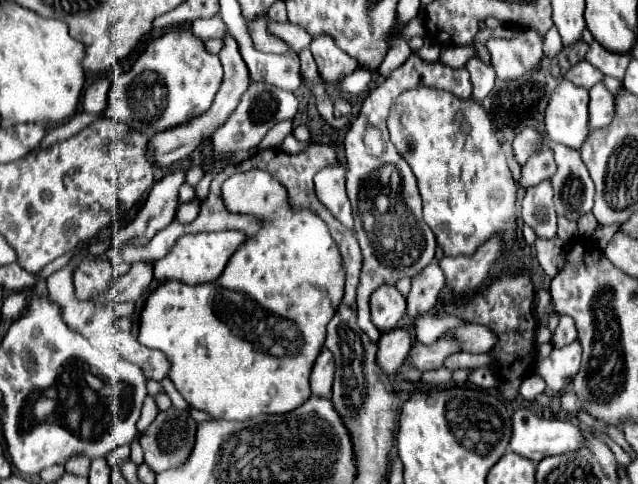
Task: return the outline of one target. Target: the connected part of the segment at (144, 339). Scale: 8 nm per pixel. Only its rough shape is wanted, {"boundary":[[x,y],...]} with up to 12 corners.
{"boundary":[[266,171],[212,283],[162,283],[138,341],[212,419],[290,413],[344,293],[326,223]]}

